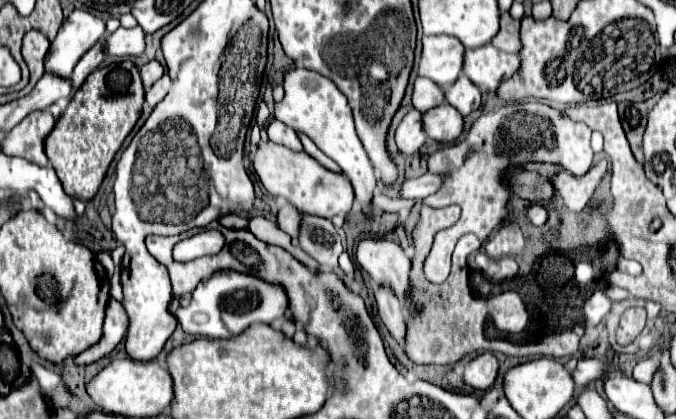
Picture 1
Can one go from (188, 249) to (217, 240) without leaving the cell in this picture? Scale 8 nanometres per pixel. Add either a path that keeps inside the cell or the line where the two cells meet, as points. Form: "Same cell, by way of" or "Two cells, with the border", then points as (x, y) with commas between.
Same cell, by way of (202, 238)

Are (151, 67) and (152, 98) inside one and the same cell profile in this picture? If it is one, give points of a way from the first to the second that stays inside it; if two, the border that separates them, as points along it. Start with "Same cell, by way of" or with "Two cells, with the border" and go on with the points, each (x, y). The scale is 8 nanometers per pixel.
Two cells, with the border (146, 91), (149, 88), (151, 88), (151, 86), (157, 80), (159, 80), (159, 78), (161, 78), (161, 76), (163, 76), (164, 73), (167, 72)

